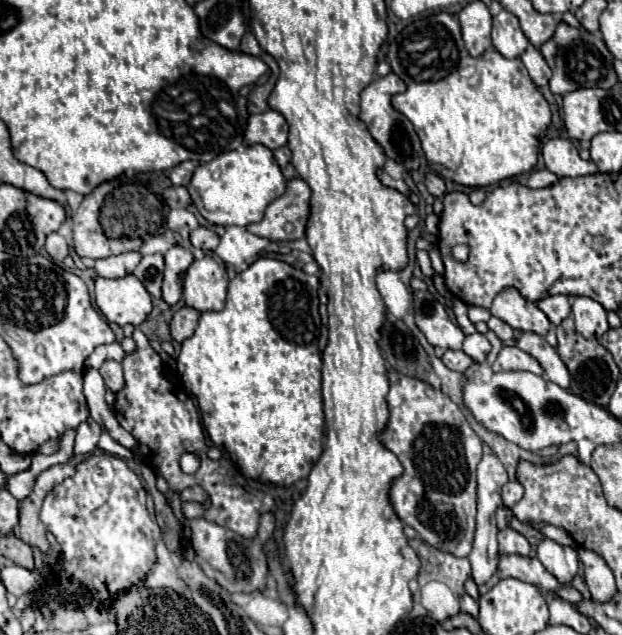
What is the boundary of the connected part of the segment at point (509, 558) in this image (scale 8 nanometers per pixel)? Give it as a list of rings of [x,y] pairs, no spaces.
[[[498,554],[498,572],[502,576],[538,584],[544,592],[562,588],[562,584],[542,566],[542,562],[538,558],[518,556],[518,554]]]

